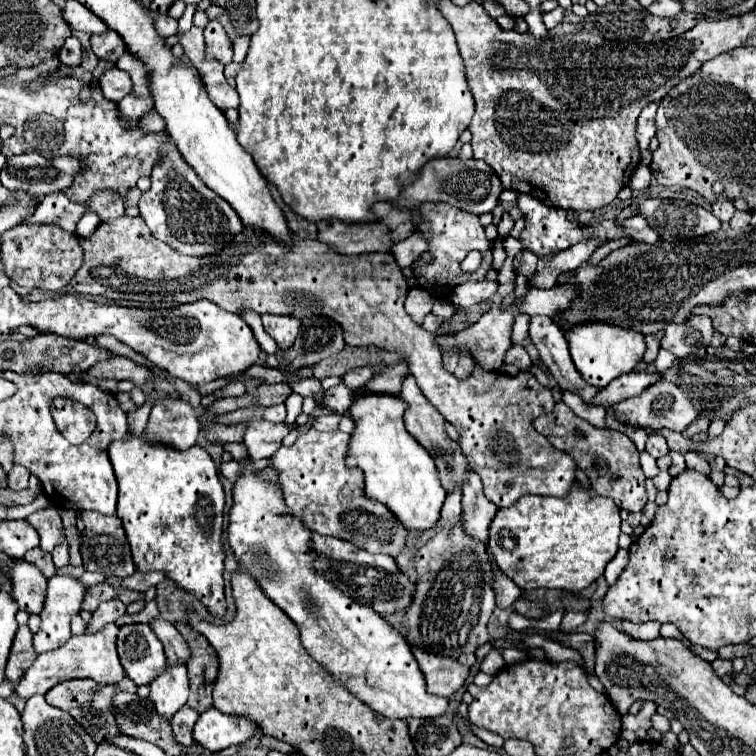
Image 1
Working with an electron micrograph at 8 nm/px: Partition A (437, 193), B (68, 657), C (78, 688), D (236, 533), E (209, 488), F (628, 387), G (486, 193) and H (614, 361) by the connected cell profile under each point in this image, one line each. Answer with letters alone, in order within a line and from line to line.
A G
B
C
D
E
F
H

